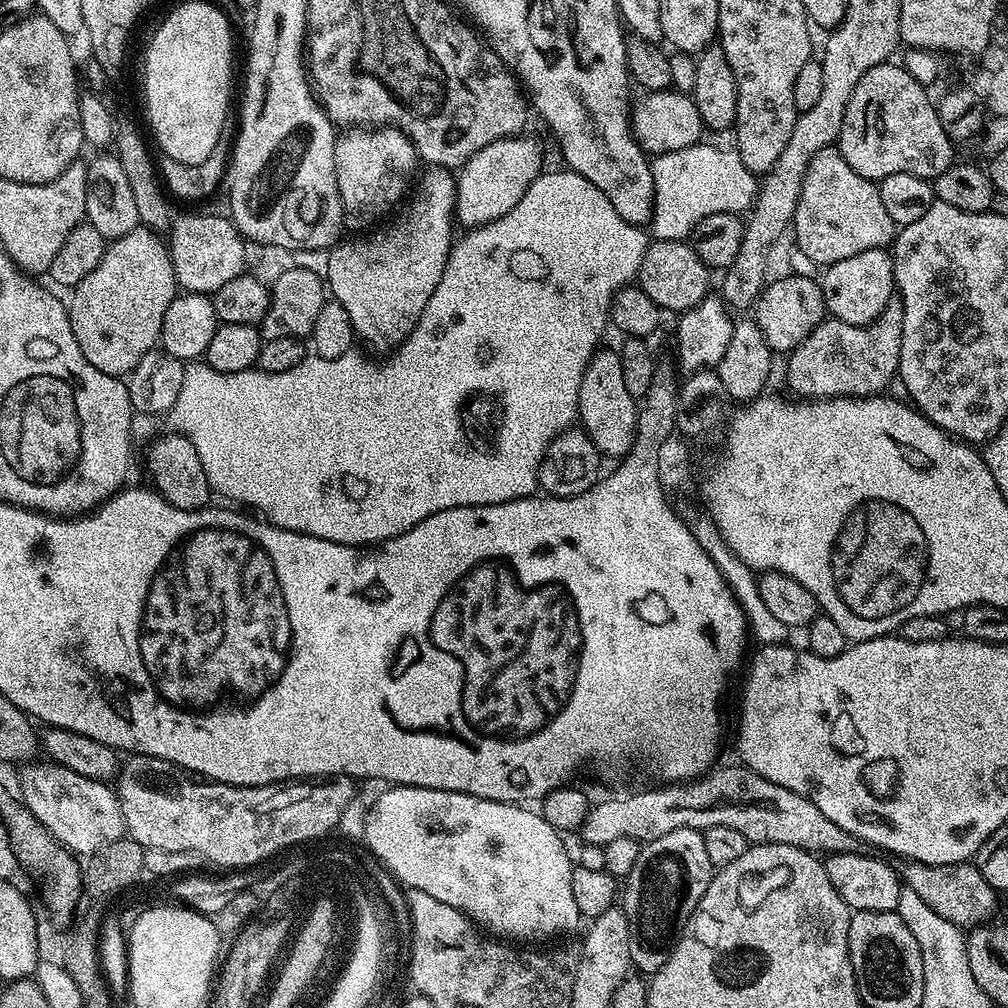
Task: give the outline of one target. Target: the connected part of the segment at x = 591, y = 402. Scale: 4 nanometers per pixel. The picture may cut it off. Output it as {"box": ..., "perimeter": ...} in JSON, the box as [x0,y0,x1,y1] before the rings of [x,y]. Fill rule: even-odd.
{"box":[578,350,638,458],"perimeter":[[[597,350],[592,361],[582,374],[582,386],[578,390],[579,423],[583,431],[594,442],[601,457],[616,456],[622,458],[632,448],[636,437],[636,417],[638,415],[637,397],[626,390],[626,381],[622,375],[622,362],[619,351],[604,352]]]}

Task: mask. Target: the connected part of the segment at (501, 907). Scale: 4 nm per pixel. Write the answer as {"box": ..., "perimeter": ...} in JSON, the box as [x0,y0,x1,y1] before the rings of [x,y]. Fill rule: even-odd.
{"box":[363,786,582,942],"perimeter":[[[392,786],[377,798],[368,808],[368,816],[364,819],[363,843],[367,849],[391,872],[392,876],[405,889],[423,890],[430,898],[438,898],[438,902],[446,902],[446,906],[454,906],[463,916],[468,917],[473,924],[487,930],[493,937],[503,938],[508,942],[532,942],[528,940],[548,940],[551,936],[560,936],[563,932],[572,932],[582,923],[582,917],[574,902],[574,894],[570,890],[570,874],[574,867],[573,857],[568,856],[564,849],[561,833],[555,832],[539,811],[519,804],[503,804],[497,800],[487,800],[471,796],[465,792],[450,790],[434,790],[433,788],[410,788],[407,786]]]}

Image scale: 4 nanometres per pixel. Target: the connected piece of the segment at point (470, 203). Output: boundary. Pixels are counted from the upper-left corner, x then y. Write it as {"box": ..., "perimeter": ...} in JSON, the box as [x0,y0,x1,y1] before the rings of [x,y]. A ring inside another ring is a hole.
{"box":[455,138,541,229],"perimeter":[[[509,138],[495,140],[490,146],[482,146],[478,154],[464,161],[464,167],[459,169],[456,176],[456,210],[455,219],[465,225],[465,229],[478,228],[489,224],[502,214],[514,210],[526,194],[526,190],[541,175],[540,148],[532,140],[525,138]]]}

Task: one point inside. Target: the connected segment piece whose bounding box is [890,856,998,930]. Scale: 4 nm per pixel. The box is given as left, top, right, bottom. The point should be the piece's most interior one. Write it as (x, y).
(957, 892)

